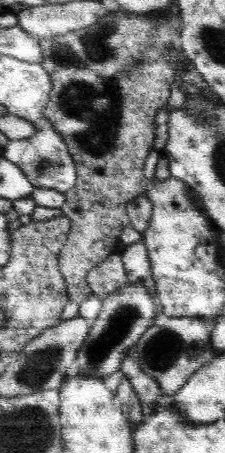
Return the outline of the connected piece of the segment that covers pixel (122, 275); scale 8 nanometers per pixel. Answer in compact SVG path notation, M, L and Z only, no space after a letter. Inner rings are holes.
M120 252L110 254L88 272L87 281L92 294L104 302L128 282Z

